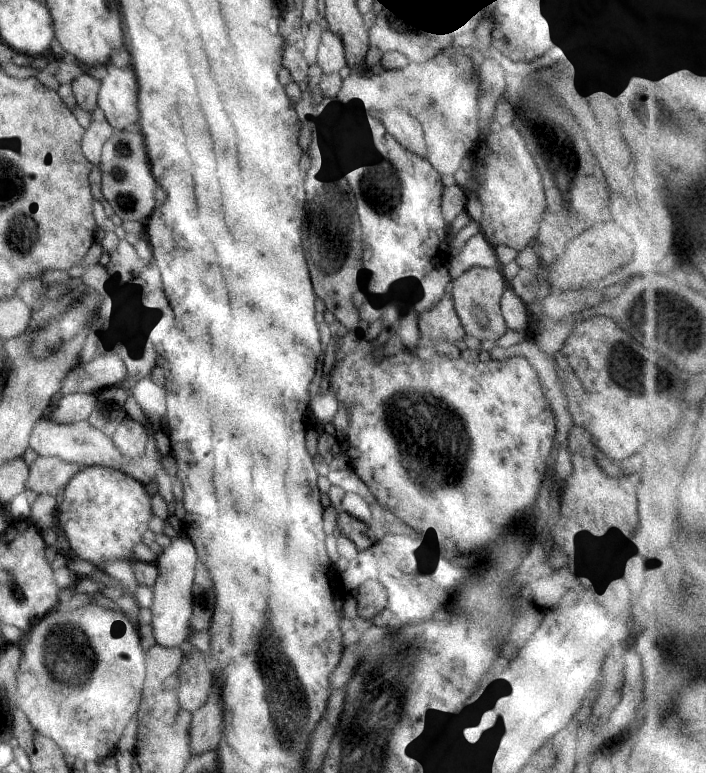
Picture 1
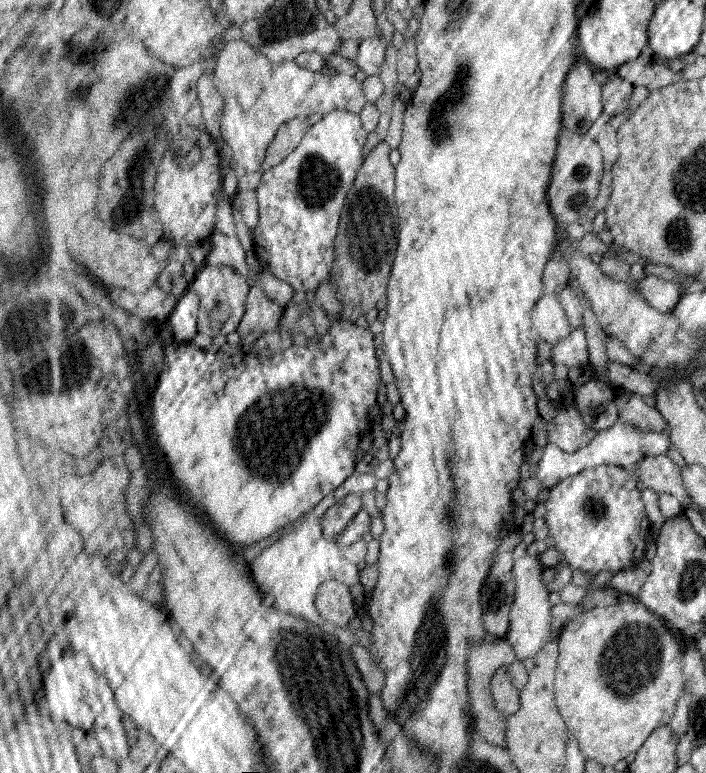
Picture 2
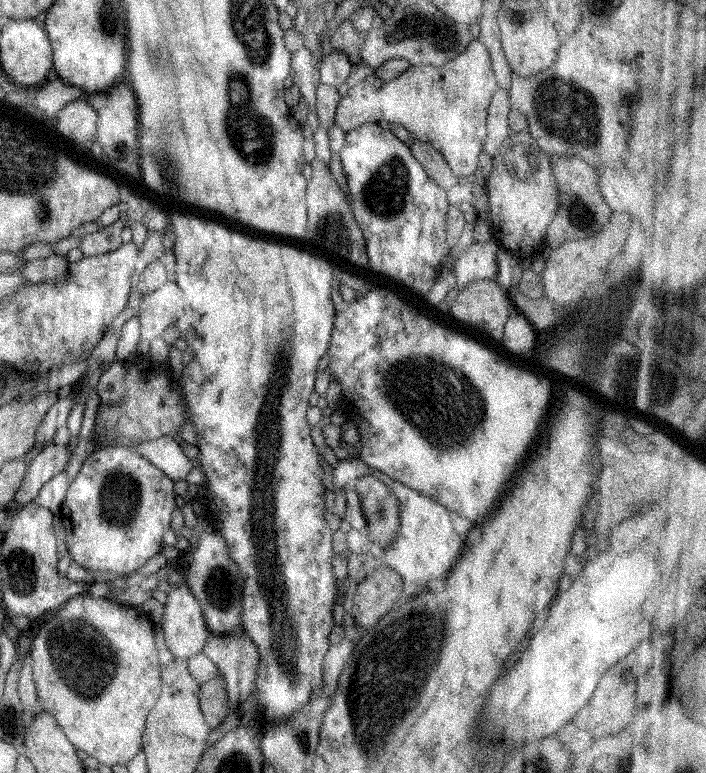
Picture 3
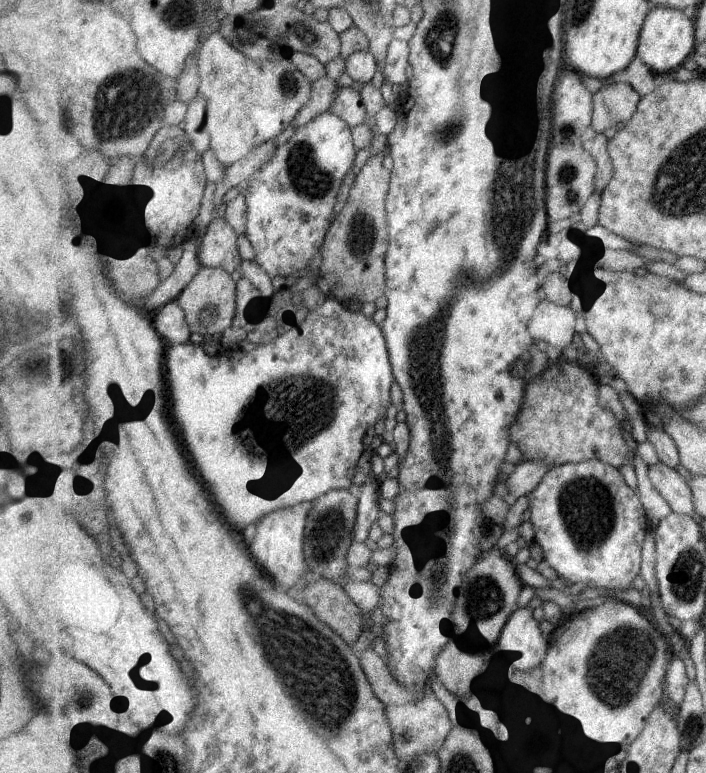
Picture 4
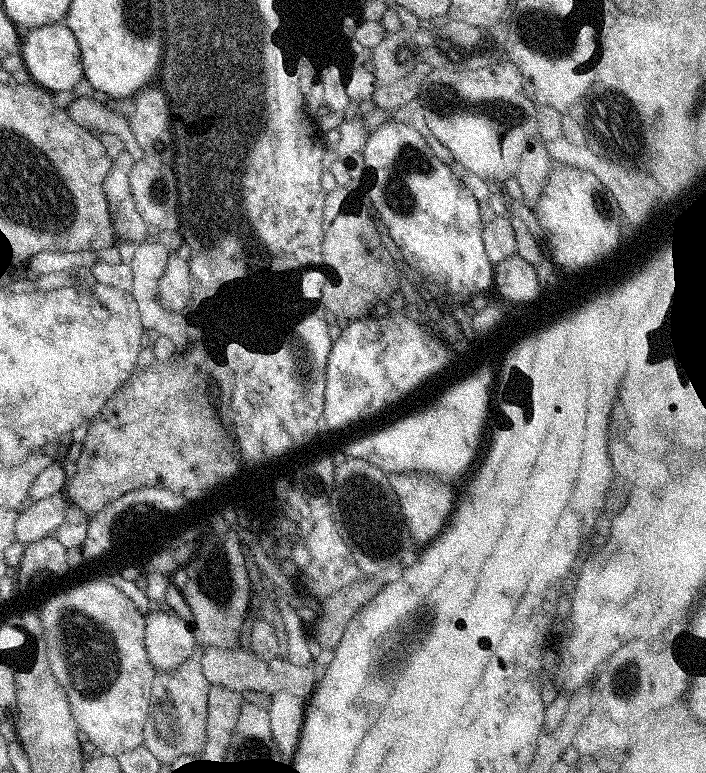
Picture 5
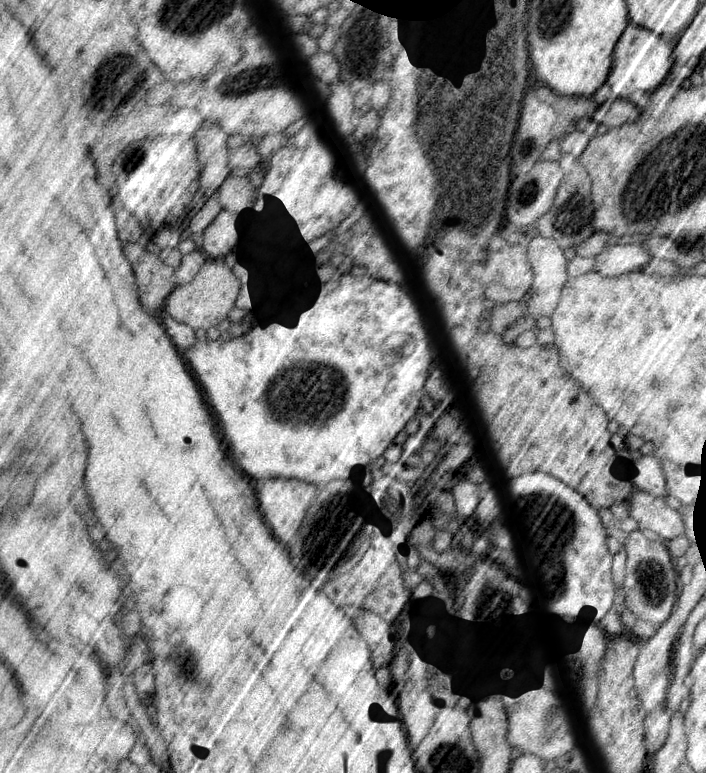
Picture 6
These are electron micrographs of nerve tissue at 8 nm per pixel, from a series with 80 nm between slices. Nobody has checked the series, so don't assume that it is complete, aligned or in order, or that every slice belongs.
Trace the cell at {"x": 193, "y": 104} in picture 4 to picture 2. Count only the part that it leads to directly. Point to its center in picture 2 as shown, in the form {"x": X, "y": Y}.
{"x": 214, "y": 104}

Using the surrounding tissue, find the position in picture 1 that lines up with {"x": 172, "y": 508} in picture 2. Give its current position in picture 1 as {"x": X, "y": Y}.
{"x": 533, "y": 508}

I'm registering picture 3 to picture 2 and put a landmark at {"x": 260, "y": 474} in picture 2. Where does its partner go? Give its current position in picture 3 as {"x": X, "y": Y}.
{"x": 457, "y": 452}

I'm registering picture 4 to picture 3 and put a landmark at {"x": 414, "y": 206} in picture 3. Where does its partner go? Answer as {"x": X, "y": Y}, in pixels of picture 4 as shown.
{"x": 284, "y": 193}

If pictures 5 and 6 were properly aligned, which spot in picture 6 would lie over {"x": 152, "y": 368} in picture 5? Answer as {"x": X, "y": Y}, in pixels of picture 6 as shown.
{"x": 539, "y": 359}

